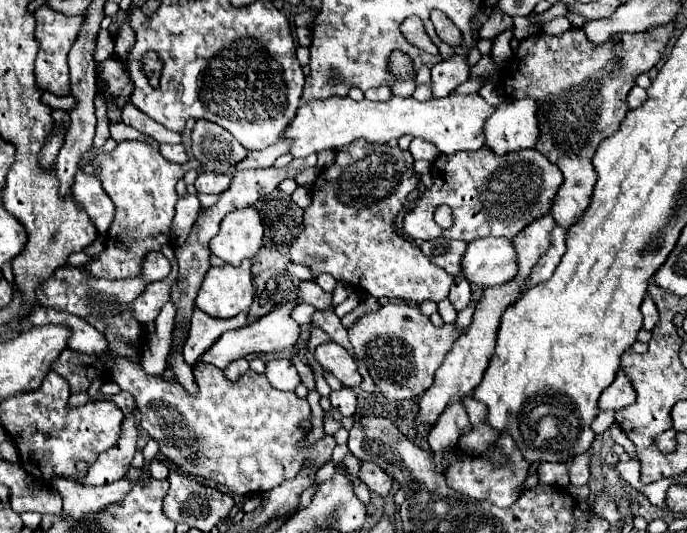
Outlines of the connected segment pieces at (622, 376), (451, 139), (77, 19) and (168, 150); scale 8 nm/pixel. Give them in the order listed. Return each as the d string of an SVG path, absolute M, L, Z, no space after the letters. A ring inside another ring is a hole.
M620 369L616 379L614 379L614 383L608 385L602 391L600 405L602 405L602 409L618 411L618 409L622 409L622 407L626 407L626 405L630 405L634 401L636 401L636 391L634 391L630 379L626 377L626 373Z
M452 93L444 99L430 101L416 101L414 97L392 97L386 103L332 97L326 101L302 103L298 109L298 117L290 123L290 129L286 131L286 137L294 141L290 147L292 157L308 157L310 153L318 153L322 149L338 149L362 137L372 143L386 143L390 139L400 139L402 135L422 137L424 141L434 143L440 153L452 155L456 151L476 151L484 147L484 123L494 111L496 107L488 105L478 93Z
M40 5L34 11L34 17L36 17L36 33L34 35L40 43L40 51L36 57L36 85L42 91L50 91L54 95L68 95L70 73L68 73L66 57L68 57L68 51L72 49L72 45L78 37L78 31L82 29L86 19L84 19L84 15L64 15L60 11L54 11L48 5Z
M162 143L162 145L160 145L160 153L162 153L168 161L174 161L174 163L186 163L186 161L188 161L188 155L186 155L186 149L184 149L182 143L178 143L178 145Z

